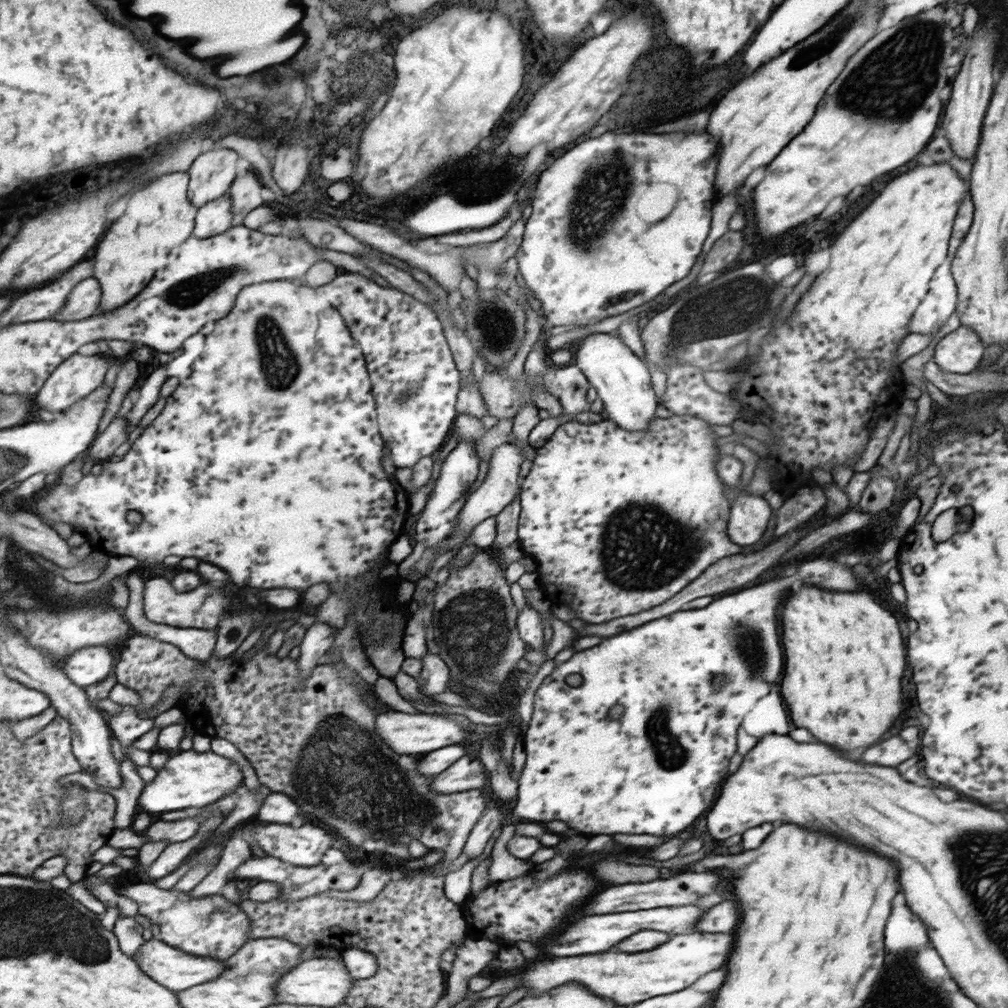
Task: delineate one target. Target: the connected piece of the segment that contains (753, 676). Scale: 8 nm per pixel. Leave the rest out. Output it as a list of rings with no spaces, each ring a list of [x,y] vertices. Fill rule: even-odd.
[[[783,578],[761,582],[759,586],[737,592],[737,596],[731,594],[731,596],[713,600],[709,606],[705,606],[701,610],[675,612],[665,618],[645,622],[643,626],[623,632],[621,636],[615,634],[611,638],[601,640],[601,646],[597,644],[593,648],[575,651],[566,662],[555,664],[555,668],[543,678],[534,692],[528,729],[521,737],[525,761],[517,779],[517,796],[511,812],[511,822],[529,821],[543,825],[549,820],[561,820],[569,828],[575,828],[585,834],[657,834],[657,836],[675,834],[675,832],[685,830],[689,824],[693,824],[695,818],[699,818],[705,810],[711,808],[713,798],[717,796],[717,790],[727,776],[729,758],[737,750],[737,728],[740,727],[740,720],[745,717],[745,713],[750,709],[749,706],[753,706],[761,696],[765,696],[771,690],[773,684],[777,684],[781,680],[783,656],[781,656],[779,636],[775,630],[777,612],[781,608],[781,596],[783,596]],[[715,678],[721,678],[723,688],[721,686],[715,688],[713,684],[709,684]],[[615,704],[623,706],[625,710],[623,710],[621,718],[609,720],[607,710]]]

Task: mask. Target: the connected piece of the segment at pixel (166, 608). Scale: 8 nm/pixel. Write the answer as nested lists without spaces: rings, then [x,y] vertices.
[[[155,578],[147,582],[145,596],[145,615],[156,624],[167,624],[181,628],[200,628],[205,630],[219,629],[222,616],[225,615],[225,608],[229,606],[229,598],[223,594],[221,588],[213,586],[199,586],[193,592],[179,594],[167,582],[165,578]]]

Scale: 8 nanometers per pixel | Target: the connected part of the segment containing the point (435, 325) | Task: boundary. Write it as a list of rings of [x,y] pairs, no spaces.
[[[359,273],[341,274],[319,290],[319,300],[327,304],[321,312],[321,326],[335,326],[337,306],[365,356],[379,436],[389,445],[387,455],[393,466],[411,468],[421,456],[439,451],[455,418],[459,374],[436,312],[412,295],[396,287],[380,286]]]

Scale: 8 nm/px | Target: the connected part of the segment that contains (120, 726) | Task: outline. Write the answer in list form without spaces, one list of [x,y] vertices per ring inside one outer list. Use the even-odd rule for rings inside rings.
[[[121,705],[121,710],[110,718],[110,729],[113,731],[121,746],[125,749],[133,744],[143,734],[151,732],[156,726],[153,718],[143,718],[136,714],[136,707]]]

